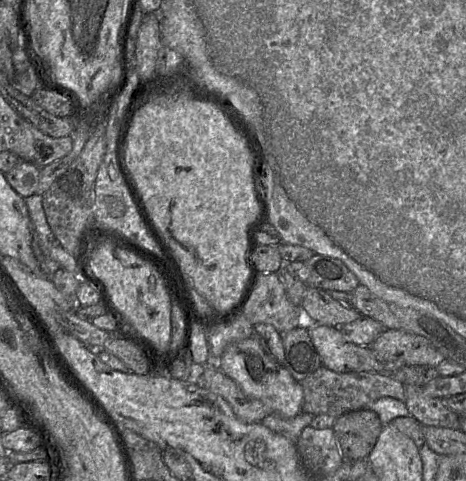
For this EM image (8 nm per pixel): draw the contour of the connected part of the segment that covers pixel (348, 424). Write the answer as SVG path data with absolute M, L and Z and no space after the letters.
M365 408L337 417L332 429L343 459L367 459L383 426L378 415Z

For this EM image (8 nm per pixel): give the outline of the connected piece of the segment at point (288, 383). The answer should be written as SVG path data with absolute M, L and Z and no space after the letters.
M253 336L230 343L218 359L217 366L234 380L246 395L261 401L268 413L288 419L302 411L304 395L301 383L292 377L284 365L276 362Z

